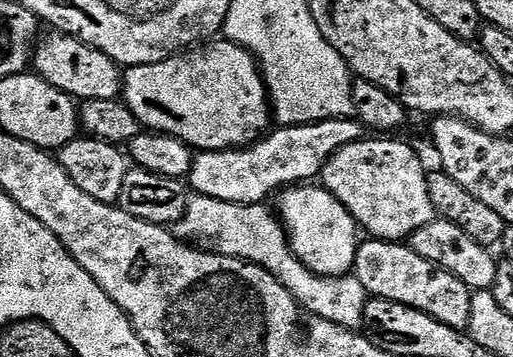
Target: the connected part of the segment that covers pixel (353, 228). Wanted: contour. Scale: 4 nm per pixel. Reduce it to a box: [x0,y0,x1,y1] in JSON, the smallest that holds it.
[279,185,359,277]

